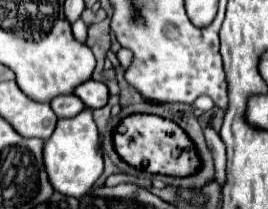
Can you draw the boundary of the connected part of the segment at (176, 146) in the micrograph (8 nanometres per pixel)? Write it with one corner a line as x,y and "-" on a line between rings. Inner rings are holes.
130,115
120,121
114,129
114,145
118,155
132,167
154,173
154,175
172,175
172,177
188,177
200,171
202,159
198,155
196,145
186,135
186,131
174,121
156,117
156,115

